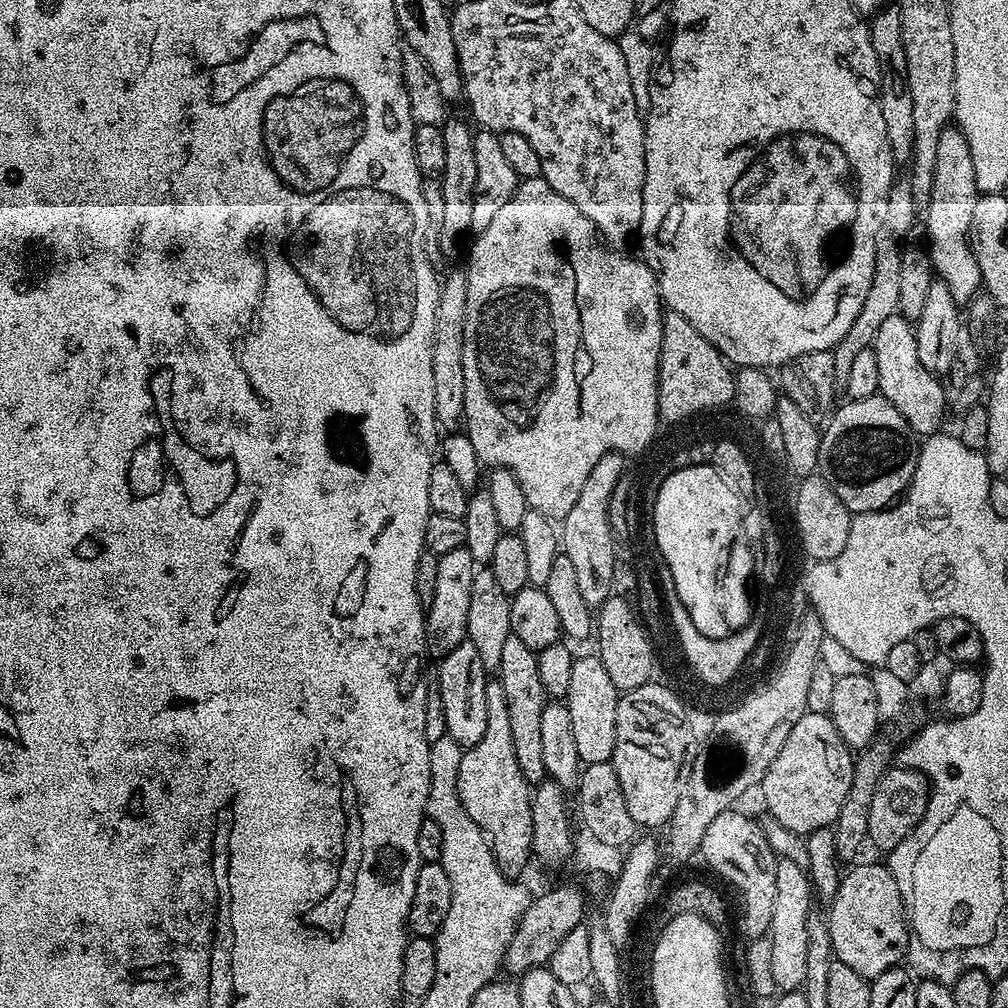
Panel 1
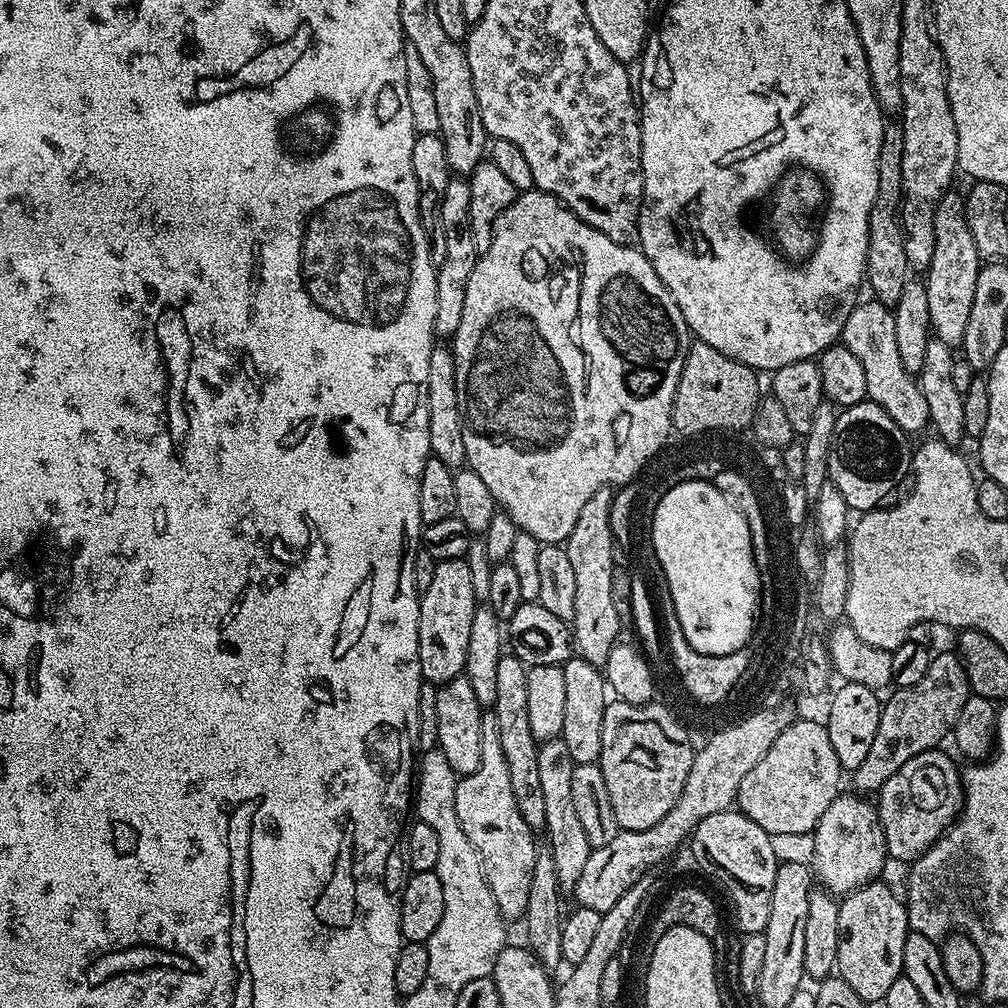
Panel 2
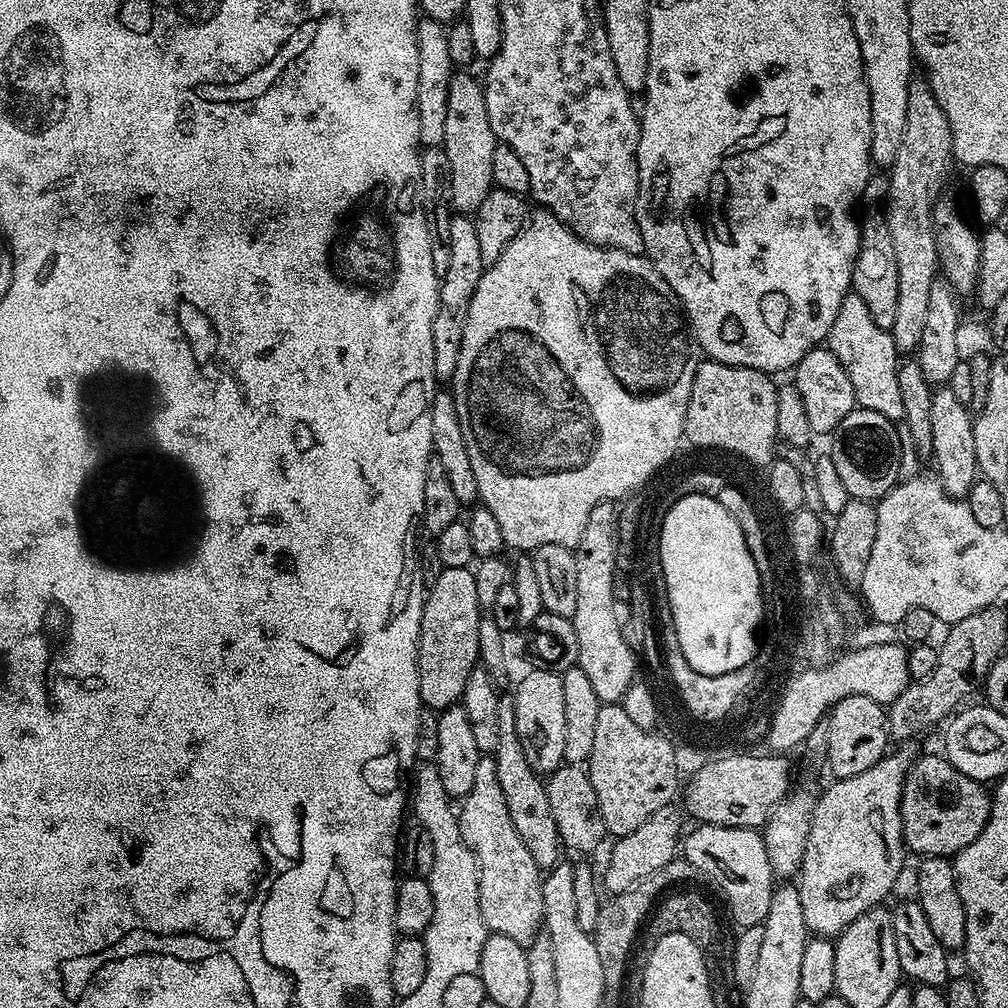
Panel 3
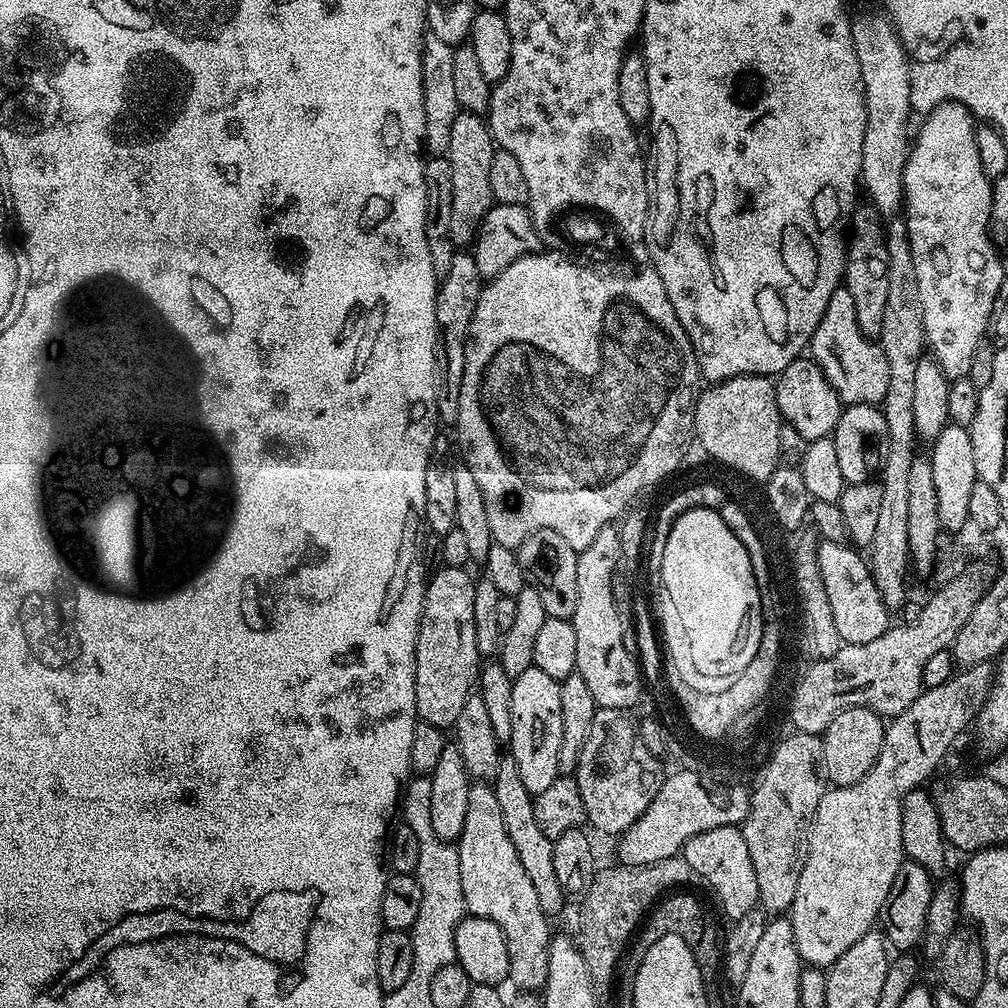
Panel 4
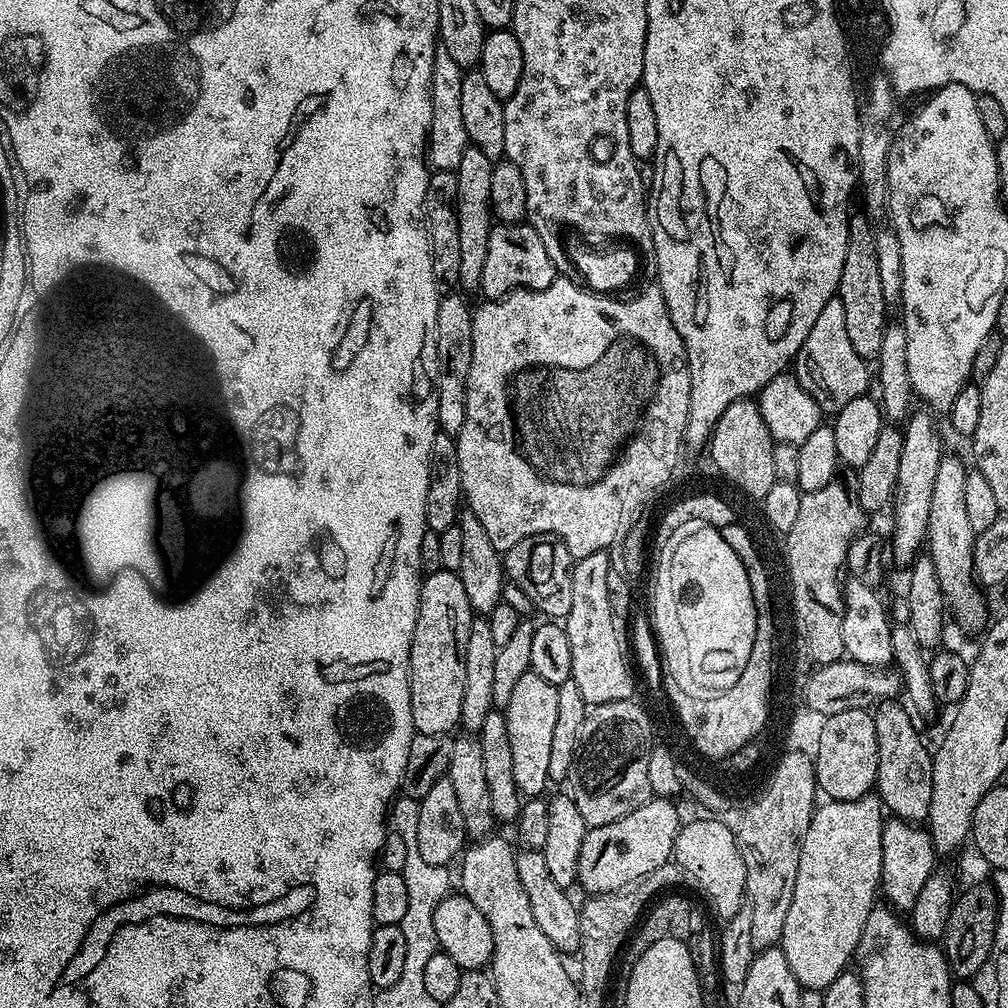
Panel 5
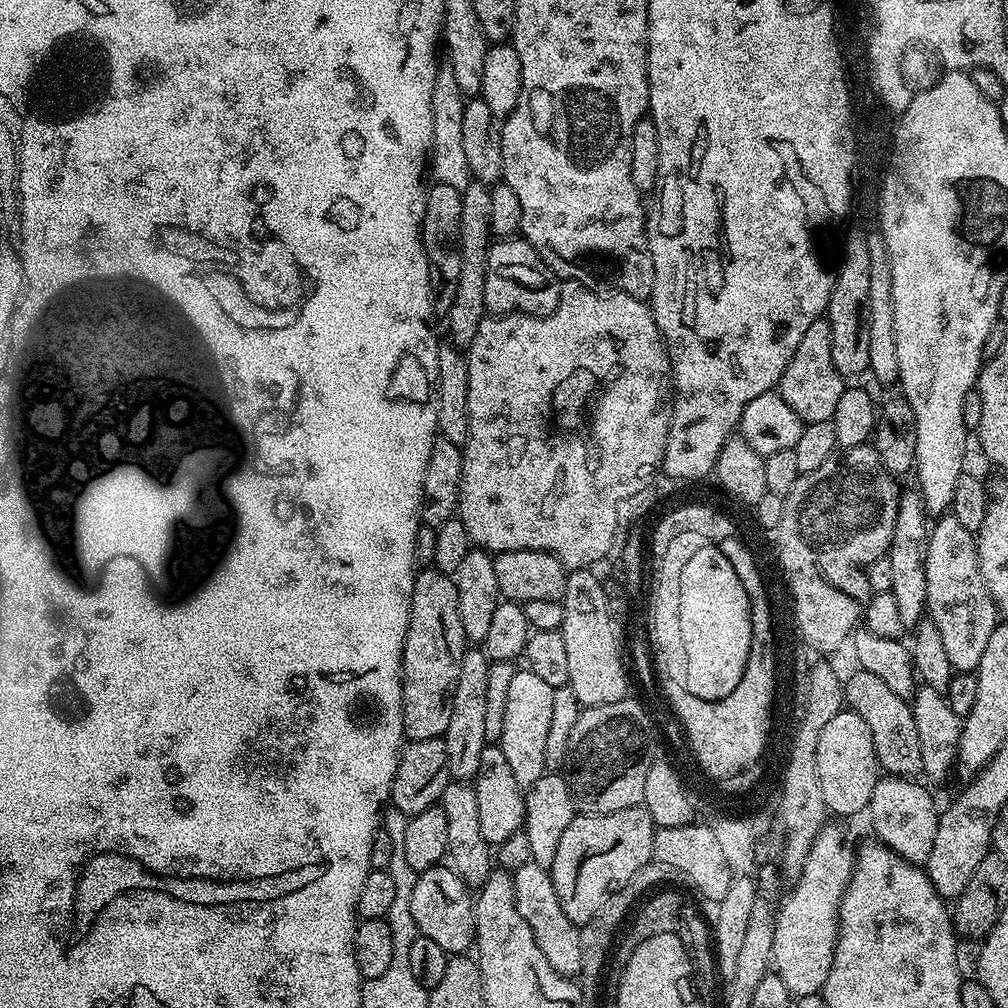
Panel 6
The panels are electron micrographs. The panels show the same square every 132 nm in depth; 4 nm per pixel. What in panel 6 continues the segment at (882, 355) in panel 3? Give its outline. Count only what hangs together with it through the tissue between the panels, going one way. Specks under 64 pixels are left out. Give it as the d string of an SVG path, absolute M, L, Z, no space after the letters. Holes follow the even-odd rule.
M826 318L810 322L806 334L802 334L802 342L798 342L798 350L794 350L794 358L790 358L790 366L782 374L778 385L780 396L800 420L813 424L831 420L845 387L845 377L838 374L834 354L830 354L830 322Z

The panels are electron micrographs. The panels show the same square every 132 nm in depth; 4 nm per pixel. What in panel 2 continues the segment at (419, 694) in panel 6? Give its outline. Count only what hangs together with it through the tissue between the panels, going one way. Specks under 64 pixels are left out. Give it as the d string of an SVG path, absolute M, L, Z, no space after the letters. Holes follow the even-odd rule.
M466 560L439 561L430 587L420 596L420 674L427 683L441 686L463 673L466 645L470 642L470 621L477 606L473 575Z

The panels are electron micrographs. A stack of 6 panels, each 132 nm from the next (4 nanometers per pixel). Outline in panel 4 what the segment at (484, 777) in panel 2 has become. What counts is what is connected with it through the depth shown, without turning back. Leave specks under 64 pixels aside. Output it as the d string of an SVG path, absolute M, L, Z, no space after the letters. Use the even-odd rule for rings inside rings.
M476 782L469 790L465 825L458 839L458 866L462 870L462 894L465 909L473 916L485 916L493 920L502 930L506 938L506 950L510 954L510 970L508 980L516 990L543 989L548 973L548 932L549 917L544 915L542 906L538 906L538 894L530 883L526 870L522 870L522 862L518 862L518 850L514 850L514 842L510 842L510 834L506 834L506 822L502 822L502 809L498 806L498 798L494 798L491 783Z

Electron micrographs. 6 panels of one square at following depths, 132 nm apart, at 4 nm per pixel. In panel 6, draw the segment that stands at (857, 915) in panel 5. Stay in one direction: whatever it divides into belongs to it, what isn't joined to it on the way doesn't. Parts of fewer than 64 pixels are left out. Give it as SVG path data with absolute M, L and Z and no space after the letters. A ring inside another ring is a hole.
M836 822L825 823L820 833L810 846L810 854L806 854L805 866L801 876L795 877L792 892L783 897L784 900L775 909L775 924L773 926L773 954L771 967L775 975L782 978L786 990L793 997L823 993L824 983L830 974L830 966L834 962L836 935L840 929L840 899L852 877L854 863L853 845L848 845L848 836L839 828Z

